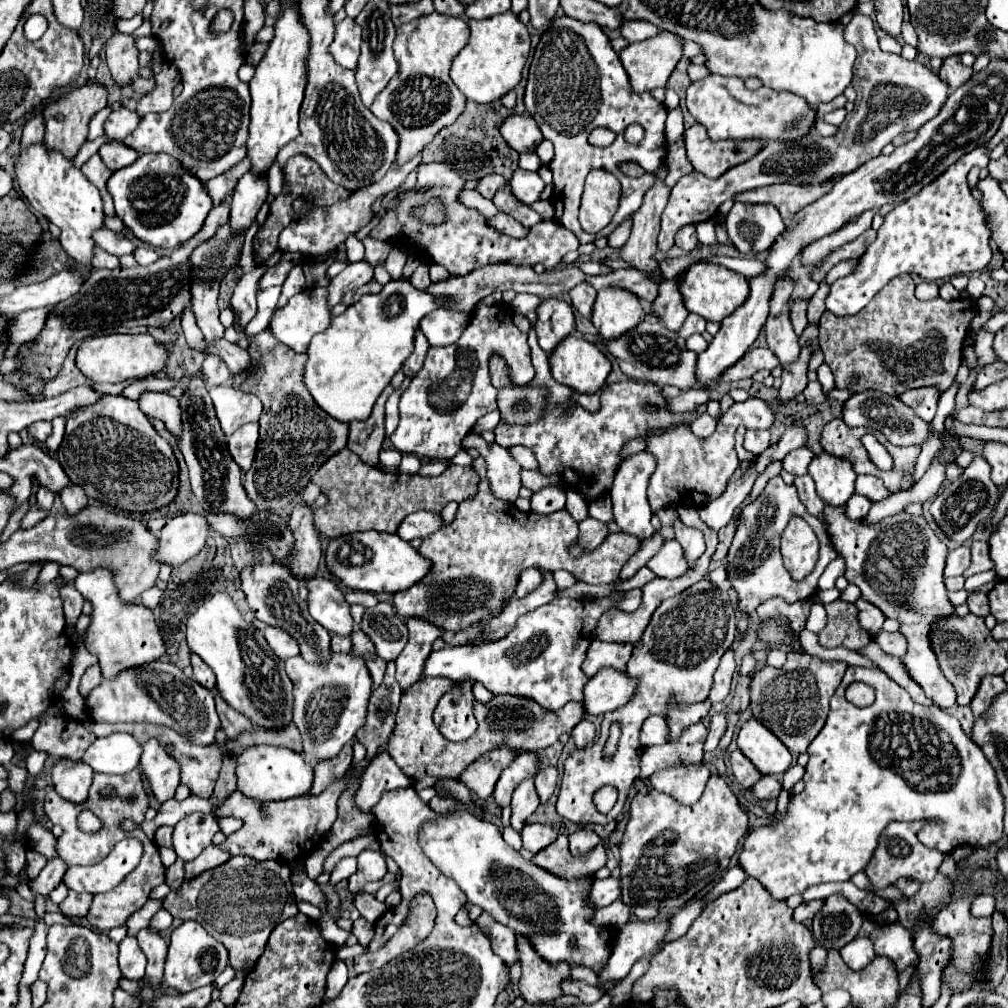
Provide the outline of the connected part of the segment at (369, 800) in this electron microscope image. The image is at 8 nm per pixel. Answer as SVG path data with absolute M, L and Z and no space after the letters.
M383 751L365 769L363 779L361 779L361 787L355 795L355 803L361 811L369 813L371 807L381 799L383 791L411 787L411 785L413 785L413 779L409 779L397 767L397 763L389 757L389 753Z

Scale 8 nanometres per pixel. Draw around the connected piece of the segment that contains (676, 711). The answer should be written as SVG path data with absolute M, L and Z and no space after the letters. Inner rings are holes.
M709 699L701 701L701 703L685 703L685 705L681 705L677 701L669 701L667 715L665 715L665 721L669 725L669 743L677 741L689 725L703 721L709 715L709 709L711 709Z

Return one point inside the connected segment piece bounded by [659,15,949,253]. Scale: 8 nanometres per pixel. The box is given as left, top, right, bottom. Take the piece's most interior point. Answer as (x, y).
(894, 96)

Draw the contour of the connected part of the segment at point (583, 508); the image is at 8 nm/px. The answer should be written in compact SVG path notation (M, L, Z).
M567 487L567 509L569 509L569 513L571 513L571 517L575 519L575 521L583 521L585 517L587 517L587 501L585 501L585 497L581 497L583 493L579 491L577 493L577 489L571 489L571 487Z

